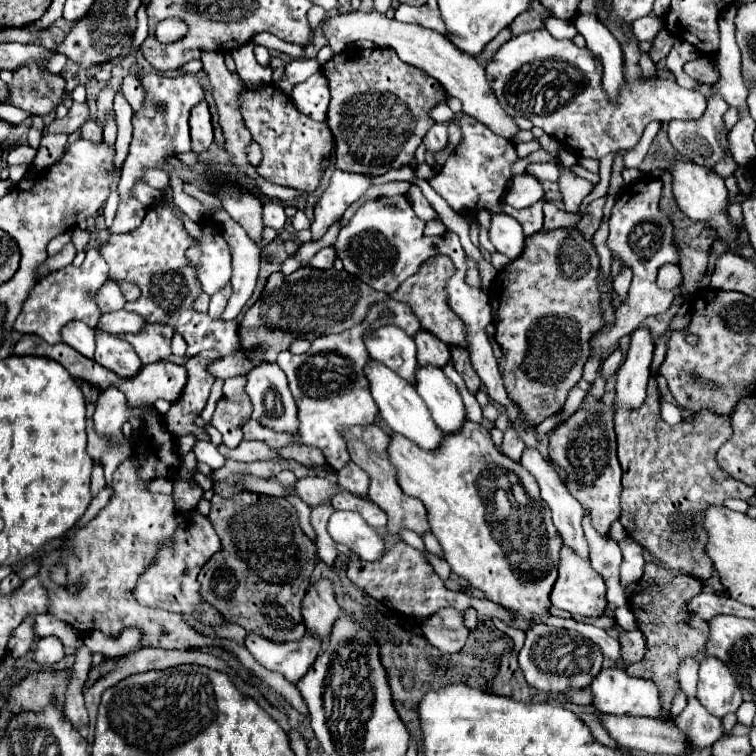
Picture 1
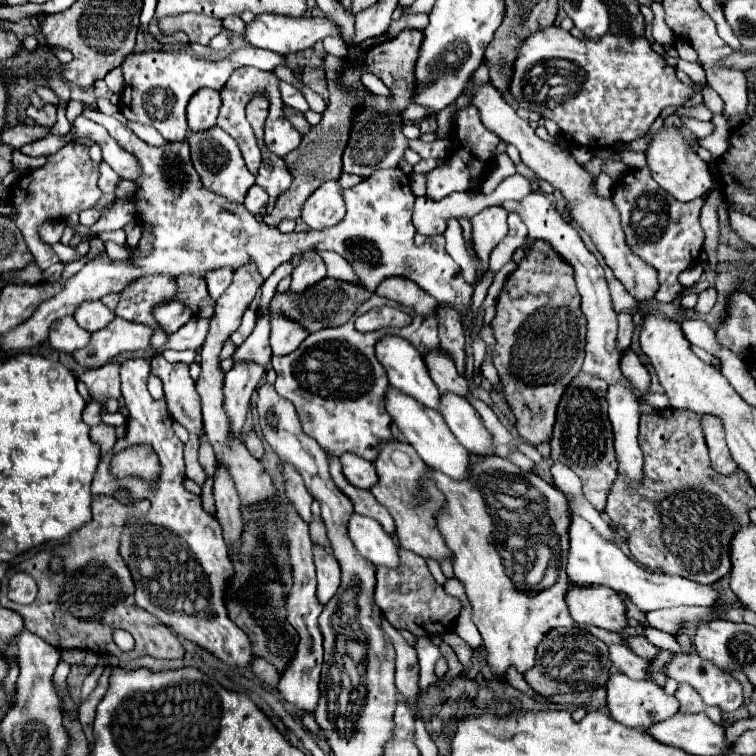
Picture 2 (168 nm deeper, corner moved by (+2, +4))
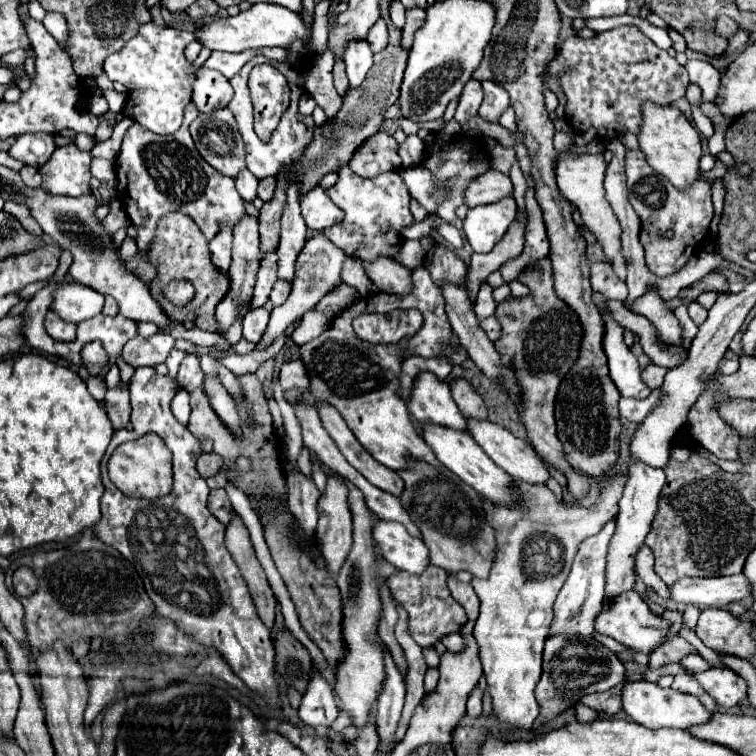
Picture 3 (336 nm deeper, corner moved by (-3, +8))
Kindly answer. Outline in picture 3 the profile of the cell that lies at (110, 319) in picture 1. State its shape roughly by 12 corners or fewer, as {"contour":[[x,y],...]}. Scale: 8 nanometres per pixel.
{"contour":[[74,282],[58,290],[52,310],[76,324],[102,314],[104,296]]}

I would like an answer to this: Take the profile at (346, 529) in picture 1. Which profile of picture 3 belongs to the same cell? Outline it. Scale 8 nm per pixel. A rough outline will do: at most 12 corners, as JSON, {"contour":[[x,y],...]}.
{"contour":[[378,520],[382,556],[410,574],[428,566],[428,548],[398,522]]}

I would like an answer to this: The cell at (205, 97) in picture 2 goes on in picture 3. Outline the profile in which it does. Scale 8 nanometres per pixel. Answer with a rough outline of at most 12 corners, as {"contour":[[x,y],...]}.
{"contour":[[200,68],[192,102],[198,112],[228,106],[232,86],[216,70]]}

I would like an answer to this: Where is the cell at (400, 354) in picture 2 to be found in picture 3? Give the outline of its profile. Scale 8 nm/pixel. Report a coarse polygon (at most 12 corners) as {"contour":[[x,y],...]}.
{"contour":[[416,376],[406,406],[418,422],[466,428],[448,384]]}

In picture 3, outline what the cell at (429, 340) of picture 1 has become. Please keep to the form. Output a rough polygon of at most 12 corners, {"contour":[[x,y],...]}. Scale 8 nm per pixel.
{"contour":[[468,380],[450,382],[464,416],[486,420],[484,400]]}

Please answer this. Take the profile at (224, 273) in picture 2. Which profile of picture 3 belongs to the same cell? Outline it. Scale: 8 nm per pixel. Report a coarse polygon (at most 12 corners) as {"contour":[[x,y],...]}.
{"contour":[[232,230],[210,242],[210,260],[222,274],[232,264]]}

